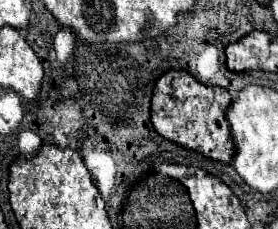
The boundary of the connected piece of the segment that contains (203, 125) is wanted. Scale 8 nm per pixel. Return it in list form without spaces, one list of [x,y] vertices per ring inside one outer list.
[[[168,71],[156,81],[154,87],[152,125],[168,141],[196,151],[212,161],[230,165],[234,159],[234,139],[230,135],[230,125],[226,119],[230,103],[232,97],[224,87],[202,85],[186,71]]]

